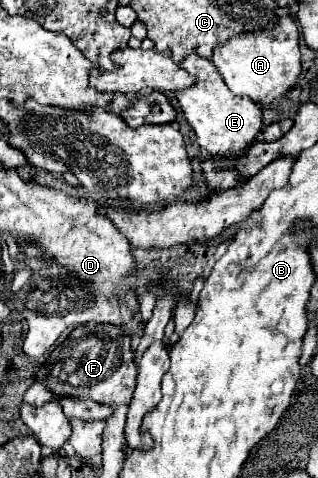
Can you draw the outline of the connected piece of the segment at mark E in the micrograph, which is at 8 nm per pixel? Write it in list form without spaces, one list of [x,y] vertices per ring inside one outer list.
[[[192,53],[178,63],[182,69],[186,69],[190,75],[196,77],[196,83],[192,87],[186,87],[182,91],[174,91],[180,109],[184,111],[186,121],[196,133],[196,141],[202,149],[206,149],[210,155],[220,157],[236,157],[242,155],[244,149],[256,141],[256,135],[262,129],[262,111],[250,97],[238,97],[234,95],[224,79],[218,75],[218,69],[208,59]]]

